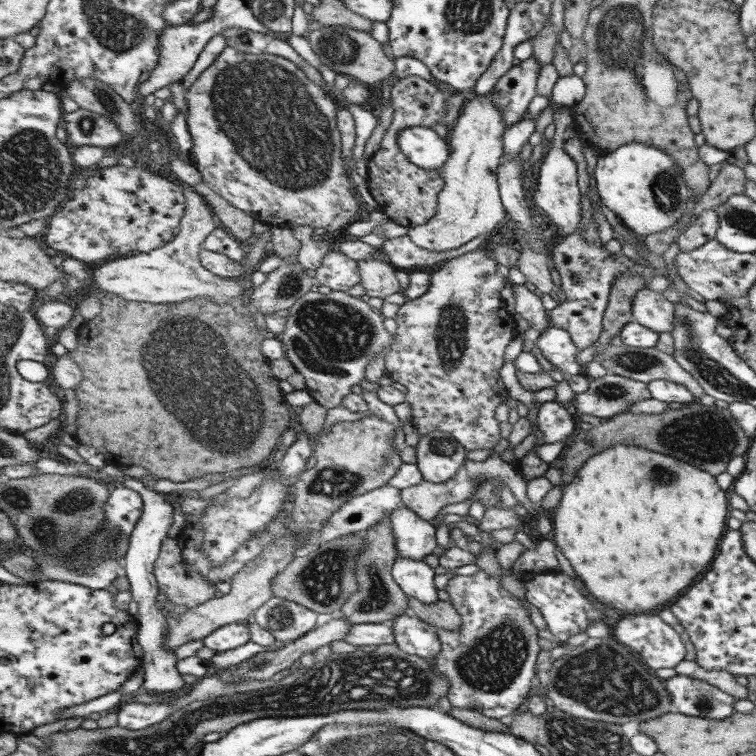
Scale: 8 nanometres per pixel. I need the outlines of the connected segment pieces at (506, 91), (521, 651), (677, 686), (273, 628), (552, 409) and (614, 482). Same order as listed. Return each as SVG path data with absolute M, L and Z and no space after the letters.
M532 55L505 73L496 84L492 97L500 111L504 112L508 124L506 130L525 116L531 100L538 95L537 85L541 70L537 56Z
M480 569L474 575L455 575L449 580L445 590L460 612L463 626L461 630L436 628L442 651L432 661L450 682L447 697L452 706L507 721L531 694L542 651L539 630L525 608L527 598L517 598L505 590L501 578Z
M676 674L664 680L664 687L667 689L669 696L671 696L673 711L677 713L699 718L721 720L735 711L732 704L737 701L736 699L698 679Z
M274 596L252 618L283 644L295 642L317 626L319 613L292 600Z
M557 401L544 402L538 411L538 427L544 433L544 442L568 442L578 431L578 419Z
M624 442L592 456L580 468L573 483L565 487L564 499L551 516L554 524L554 540L560 552L571 560L577 576L581 576L586 588L589 588L589 592L602 604L625 611L625 614L647 613L645 610L655 610L659 606L675 603L684 594L683 588L687 588L699 572L705 572L709 562L712 562L721 535L726 530L726 519L729 516L728 493L720 490L714 476L703 469L698 469L663 453L653 452L641 445Z

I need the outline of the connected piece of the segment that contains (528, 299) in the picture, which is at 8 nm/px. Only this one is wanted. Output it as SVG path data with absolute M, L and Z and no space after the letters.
M508 283L507 286L509 285L512 285L516 294L516 312L529 322L531 328L542 335L544 330L553 326L549 311L545 310L545 306L541 303L541 297L523 284Z

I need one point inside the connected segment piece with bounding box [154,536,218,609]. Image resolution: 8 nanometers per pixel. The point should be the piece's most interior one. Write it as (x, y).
(182, 585)

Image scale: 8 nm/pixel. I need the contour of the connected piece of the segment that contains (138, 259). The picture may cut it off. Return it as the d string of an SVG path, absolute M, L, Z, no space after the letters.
M185 188L185 196L188 200L188 207L180 224L180 233L169 244L148 253L131 254L95 266L92 270L92 285L102 290L104 294L112 293L125 300L155 304L180 303L191 299L206 298L212 300L213 306L226 306L229 301L232 302L233 299L240 298L245 292L241 282L235 278L223 278L213 274L204 267L200 259L200 252L204 248L206 239L220 226L213 210L205 202L203 195L193 189Z

